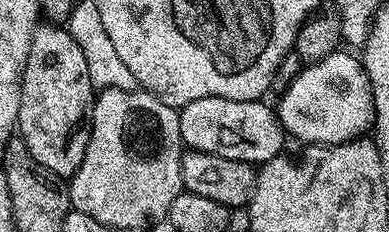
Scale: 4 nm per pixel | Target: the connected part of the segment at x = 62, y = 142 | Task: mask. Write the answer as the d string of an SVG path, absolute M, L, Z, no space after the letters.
M40 24L33 32L33 44L29 44L29 60L25 60L17 134L27 145L29 152L33 152L35 159L40 164L45 164L45 168L49 168L49 172L53 172L58 178L69 180L77 172L77 168L81 168L81 160L85 160L85 148L89 148L89 132L91 131L91 117L95 107L96 93L95 85L89 80L89 67L85 64L85 55L82 54L81 48L77 45L77 40L73 40L73 36L62 25Z

